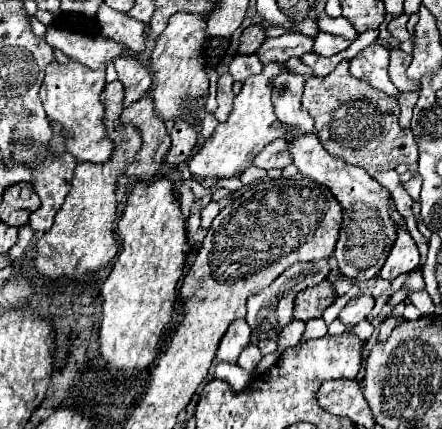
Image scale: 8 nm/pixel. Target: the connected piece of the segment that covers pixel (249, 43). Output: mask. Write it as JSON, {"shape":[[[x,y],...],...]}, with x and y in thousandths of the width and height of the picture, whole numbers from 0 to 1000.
{"shape":[[[593,56],[566,61],[566,65],[557,65],[557,70],[548,75],[538,121],[543,121],[543,126],[575,126],[575,121],[593,107],[593,93],[602,93],[597,61],[593,61]]]}

